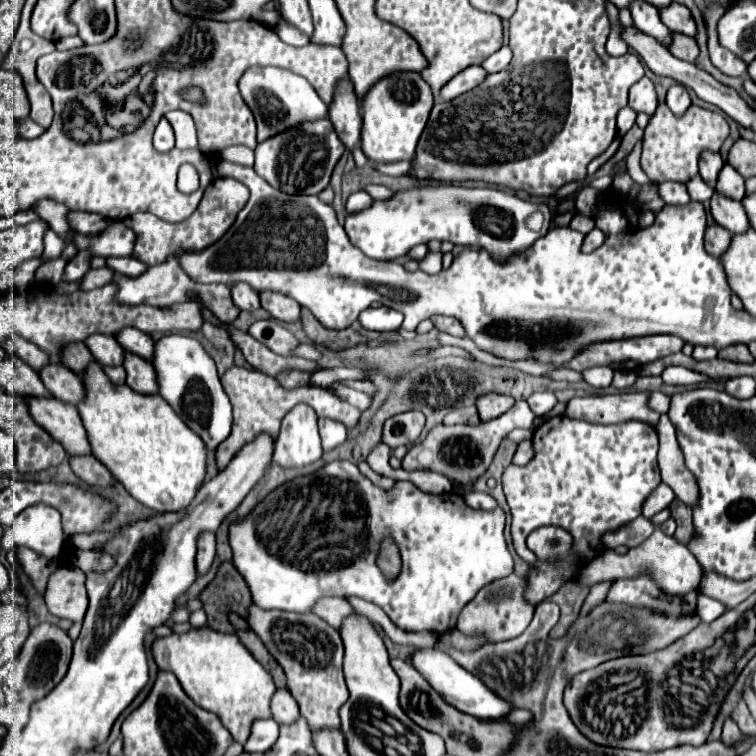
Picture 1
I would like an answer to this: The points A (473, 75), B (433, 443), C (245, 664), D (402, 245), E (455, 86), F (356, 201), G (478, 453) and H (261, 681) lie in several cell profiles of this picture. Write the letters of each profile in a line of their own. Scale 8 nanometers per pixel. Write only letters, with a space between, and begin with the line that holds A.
A E
B G
C H
D
F

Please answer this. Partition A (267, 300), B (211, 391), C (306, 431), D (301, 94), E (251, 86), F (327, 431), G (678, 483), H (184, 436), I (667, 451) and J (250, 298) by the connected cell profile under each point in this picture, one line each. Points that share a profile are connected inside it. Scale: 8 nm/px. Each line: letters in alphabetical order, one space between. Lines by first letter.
A
B
C
D E
F
G I
H
J

